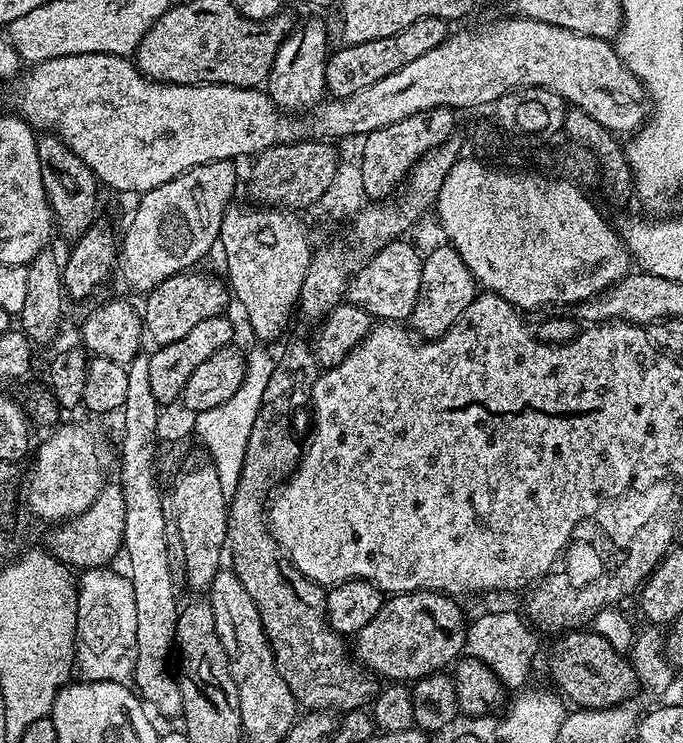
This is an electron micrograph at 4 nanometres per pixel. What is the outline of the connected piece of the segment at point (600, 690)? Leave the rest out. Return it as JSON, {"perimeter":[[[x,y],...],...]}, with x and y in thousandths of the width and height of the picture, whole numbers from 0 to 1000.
{"perimeter":[[[833,848],[818,857],[808,878],[808,915],[839,942],[845,954],[900,953],[934,926],[934,911],[921,884],[896,872],[871,848]]]}

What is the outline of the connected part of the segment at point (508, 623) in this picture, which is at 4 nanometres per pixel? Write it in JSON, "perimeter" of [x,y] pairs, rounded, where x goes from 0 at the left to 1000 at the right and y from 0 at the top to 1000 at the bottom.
{"perimeter":[[[747,821],[714,824],[697,834],[687,836],[681,847],[681,876],[687,884],[703,888],[745,927],[763,927],[773,913],[782,886],[788,878],[789,855],[761,828]]]}

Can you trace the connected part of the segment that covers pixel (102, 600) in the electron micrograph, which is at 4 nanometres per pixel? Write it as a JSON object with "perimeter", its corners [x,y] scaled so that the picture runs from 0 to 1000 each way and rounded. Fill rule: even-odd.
{"perimeter":[[[154,762],[124,764],[116,771],[110,903],[117,915],[192,922],[199,908],[202,820],[196,810],[196,789],[189,777],[180,769],[164,767]]]}

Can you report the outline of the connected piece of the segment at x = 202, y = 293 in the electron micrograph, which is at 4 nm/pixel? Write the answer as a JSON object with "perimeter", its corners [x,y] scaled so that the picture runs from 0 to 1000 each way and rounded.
{"perimeter":[[[274,366],[250,371],[212,397],[208,429],[218,456],[224,456],[230,464],[261,460],[272,450],[278,450],[290,435],[327,424],[334,417],[334,409],[338,410],[338,392],[325,377],[322,380],[290,367]]]}

